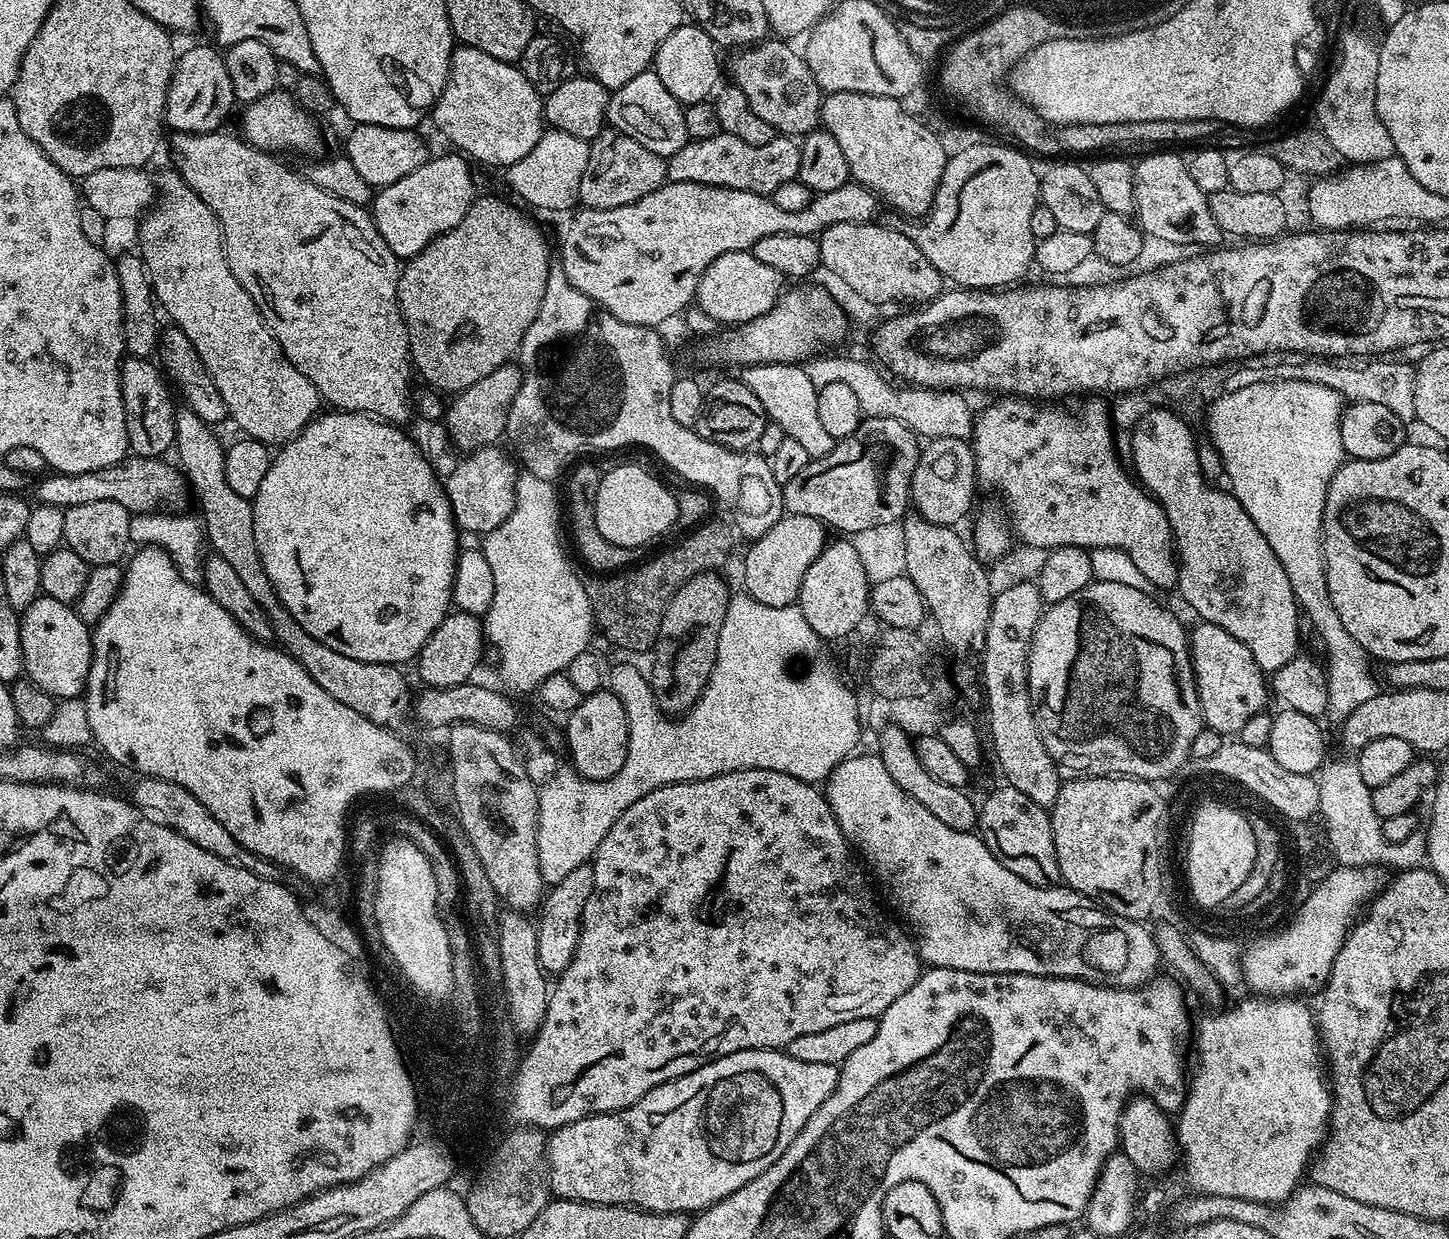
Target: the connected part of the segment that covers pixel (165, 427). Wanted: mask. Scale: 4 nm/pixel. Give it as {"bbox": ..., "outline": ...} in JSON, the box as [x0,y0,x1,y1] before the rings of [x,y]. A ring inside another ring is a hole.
{"bbox":[120,356,175,459],"outline":[[[128,356],[120,366],[122,406],[126,410],[128,447],[133,457],[154,459],[163,457],[164,451],[175,445],[175,414],[172,406],[174,392],[163,371],[151,359],[143,356]]]}

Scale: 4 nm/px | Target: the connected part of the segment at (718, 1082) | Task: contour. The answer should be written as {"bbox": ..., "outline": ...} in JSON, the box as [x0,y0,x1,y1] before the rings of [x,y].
{"bbox":[546,1048,840,1214],"outline":[[[747,1048],[745,1052],[726,1054],[722,1058],[710,1061],[706,1066],[694,1070],[690,1074],[680,1076],[677,1080],[667,1080],[650,1090],[639,1100],[620,1112],[598,1112],[595,1116],[587,1116],[578,1122],[570,1122],[566,1126],[555,1129],[547,1137],[546,1147],[546,1181],[553,1197],[564,1202],[581,1204],[623,1204],[634,1208],[643,1208],[645,1212],[663,1212],[665,1214],[699,1214],[705,1208],[718,1203],[722,1198],[734,1194],[746,1182],[754,1182],[758,1174],[770,1170],[782,1154],[786,1154],[786,1146],[798,1138],[802,1126],[830,1098],[840,1077],[840,1069],[835,1064],[826,1062],[798,1062],[798,1058],[788,1055],[784,1050],[771,1048]]]}

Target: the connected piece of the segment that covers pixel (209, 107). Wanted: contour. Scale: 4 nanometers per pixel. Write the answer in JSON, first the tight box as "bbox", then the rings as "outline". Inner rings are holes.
{"bbox":[164,47,234,132],"outline":[[[215,47],[212,48],[188,48],[179,53],[168,87],[168,101],[164,107],[164,120],[172,132],[217,131],[234,105],[226,62],[223,55],[219,51],[216,53]]]}

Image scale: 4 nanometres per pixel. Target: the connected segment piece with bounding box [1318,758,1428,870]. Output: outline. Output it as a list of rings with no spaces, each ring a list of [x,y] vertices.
[[[1329,759],[1318,773],[1319,819],[1335,856],[1335,863],[1345,868],[1384,866],[1387,862],[1392,870],[1421,867],[1428,859],[1428,833],[1417,830],[1406,838],[1406,842],[1395,844],[1380,832],[1381,818],[1374,810],[1372,789],[1362,782],[1355,759]]]

